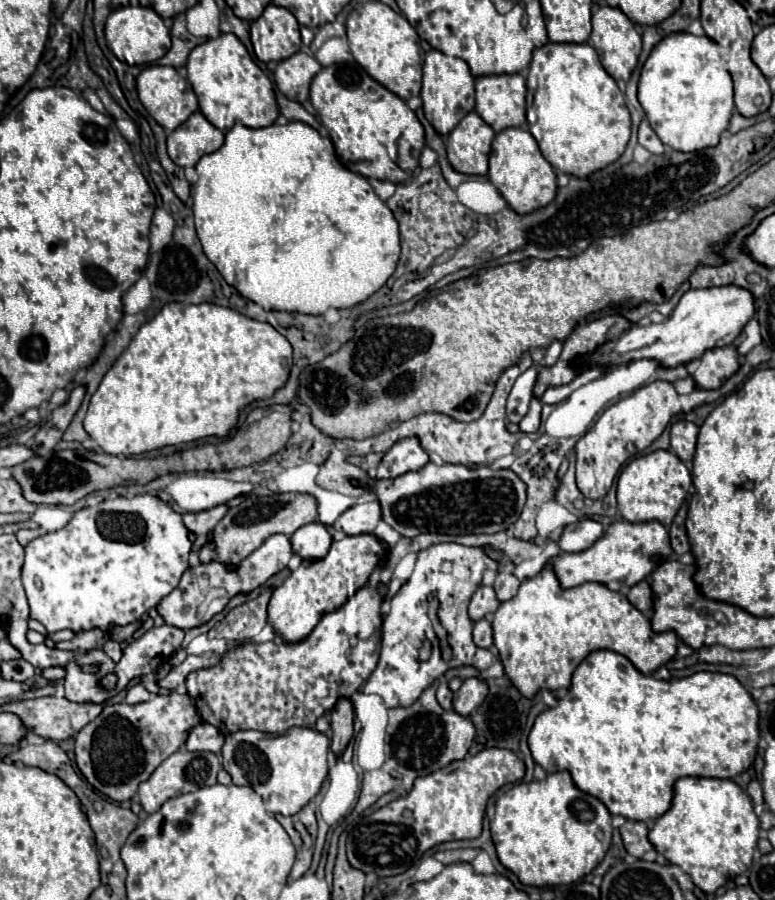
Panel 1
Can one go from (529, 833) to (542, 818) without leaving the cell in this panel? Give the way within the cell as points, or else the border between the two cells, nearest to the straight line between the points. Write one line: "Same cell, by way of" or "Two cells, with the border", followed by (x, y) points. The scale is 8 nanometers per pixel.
Same cell, by way of (532, 824)

